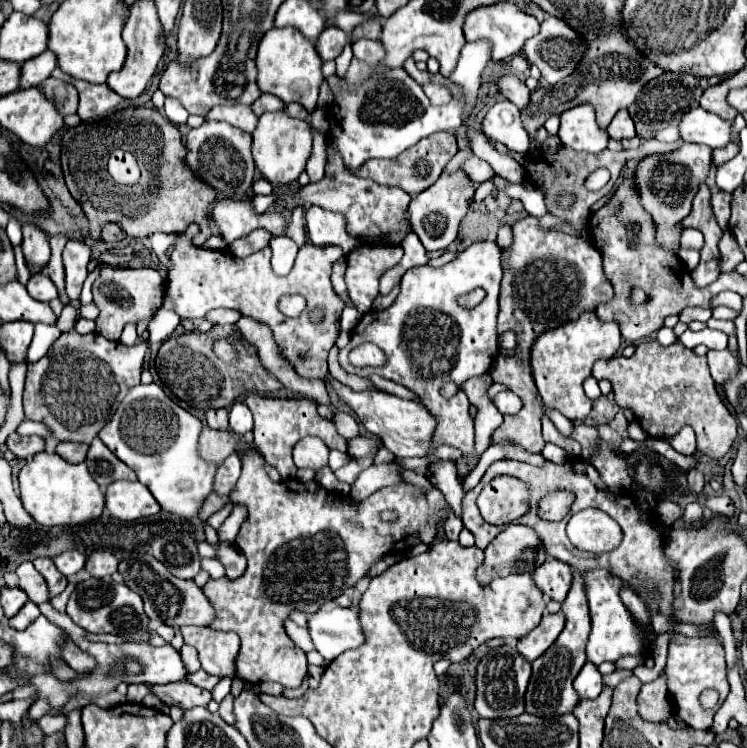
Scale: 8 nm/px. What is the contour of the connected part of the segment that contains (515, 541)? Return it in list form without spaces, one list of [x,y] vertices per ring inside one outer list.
[[[510,524],[506,530],[502,530],[490,546],[486,546],[484,550],[484,562],[476,572],[478,582],[486,588],[486,584],[490,584],[492,578],[496,576],[508,576],[508,574],[532,574],[542,562],[546,560],[546,550],[542,546],[542,542],[538,540],[538,536],[534,532],[530,532],[528,526],[520,526],[520,524]]]

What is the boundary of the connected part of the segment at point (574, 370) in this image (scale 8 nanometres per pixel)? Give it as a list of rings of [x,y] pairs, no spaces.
[[[584,312],[580,320],[554,328],[538,336],[532,346],[532,374],[538,392],[548,408],[558,410],[568,420],[584,420],[592,410],[592,400],[584,394],[584,380],[592,374],[592,366],[600,358],[612,358],[620,350],[622,336],[616,322],[600,322],[594,312]]]

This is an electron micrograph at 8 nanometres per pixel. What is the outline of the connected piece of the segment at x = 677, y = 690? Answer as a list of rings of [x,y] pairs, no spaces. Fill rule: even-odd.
[[[676,634],[672,636],[670,640],[670,648],[668,648],[668,664],[664,668],[666,672],[666,686],[668,686],[668,694],[670,694],[670,700],[672,700],[672,710],[676,716],[680,716],[690,728],[696,728],[696,730],[710,730],[712,726],[712,718],[718,710],[718,706],[726,700],[728,692],[730,692],[730,684],[726,680],[726,662],[724,662],[724,648],[722,648],[722,640],[718,638],[686,638],[682,634]],[[706,688],[714,688],[720,692],[720,702],[716,708],[712,710],[704,710],[698,702],[698,696],[702,694],[702,690]]]

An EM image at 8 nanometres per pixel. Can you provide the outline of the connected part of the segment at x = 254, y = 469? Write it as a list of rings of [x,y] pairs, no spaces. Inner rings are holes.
[[[248,442],[240,450],[240,460],[242,474],[234,490],[230,492],[230,500],[248,508],[248,518],[240,526],[240,532],[234,540],[248,558],[248,568],[236,580],[208,580],[204,584],[202,590],[216,610],[216,618],[210,622],[208,628],[232,630],[240,636],[240,652],[236,656],[238,678],[248,684],[270,680],[282,684],[284,688],[298,688],[308,672],[308,662],[304,650],[300,650],[284,630],[284,620],[290,616],[290,612],[302,610],[306,614],[314,614],[318,606],[338,598],[342,592],[352,588],[360,578],[366,576],[366,572],[370,572],[370,568],[382,556],[386,556],[386,552],[396,552],[396,546],[402,546],[402,542],[404,546],[406,542],[408,546],[416,546],[420,542],[430,544],[438,534],[438,524],[442,524],[446,518],[446,506],[440,510],[430,510],[426,490],[408,482],[380,488],[362,502],[340,498],[342,494],[330,492],[320,484],[316,486],[314,482],[272,482],[264,470],[266,462],[262,460],[258,448],[254,448],[254,442]],[[384,510],[398,512],[398,522],[384,524],[380,520],[380,512]]]

